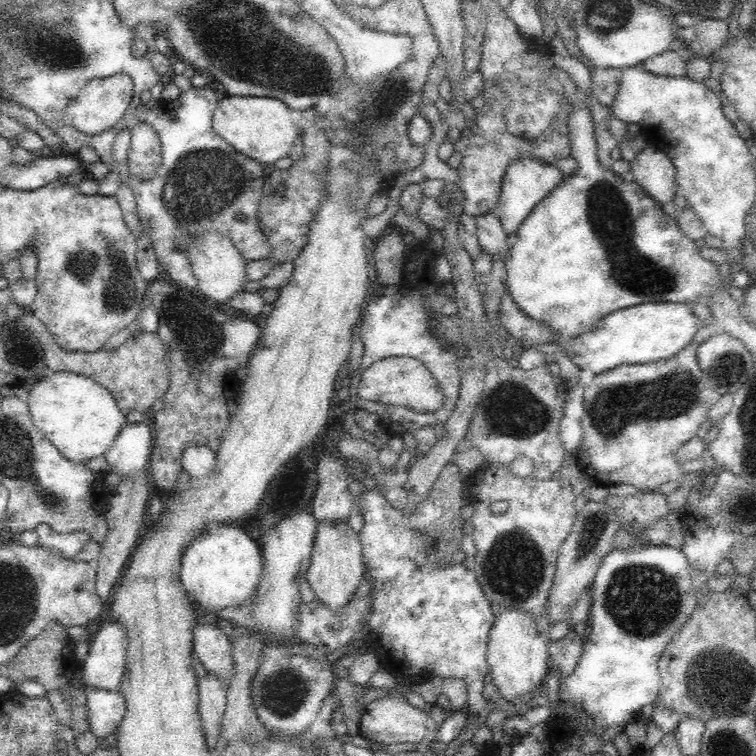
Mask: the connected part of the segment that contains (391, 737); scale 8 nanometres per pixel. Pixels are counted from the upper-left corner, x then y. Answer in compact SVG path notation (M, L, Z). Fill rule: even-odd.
M389 695L375 699L365 706L365 711L359 718L360 731L358 735L372 741L372 743L420 744L428 734L426 732L428 715L427 710L410 705L403 696L395 695L392 697Z

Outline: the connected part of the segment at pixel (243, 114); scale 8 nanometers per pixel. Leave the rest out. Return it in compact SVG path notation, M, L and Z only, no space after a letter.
M230 96L217 104L213 113L213 132L230 146L234 146L238 153L266 166L287 158L294 141L299 137L300 126L295 124L291 113L291 108L276 98Z

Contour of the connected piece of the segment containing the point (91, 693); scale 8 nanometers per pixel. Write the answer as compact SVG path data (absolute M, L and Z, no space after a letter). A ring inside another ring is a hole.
M86 688L89 728L99 741L115 733L126 712L125 700L119 691Z

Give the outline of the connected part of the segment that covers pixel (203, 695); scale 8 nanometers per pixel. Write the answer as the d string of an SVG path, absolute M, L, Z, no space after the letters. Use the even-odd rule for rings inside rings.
M208 673L199 679L198 710L204 737L210 751L216 748L216 743L221 737L226 701L227 689L221 678Z

